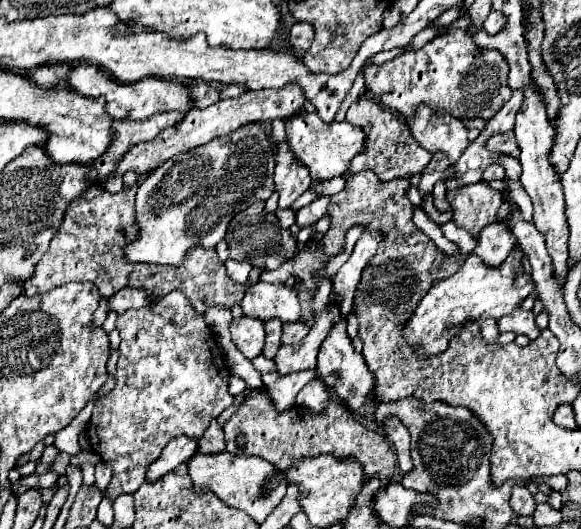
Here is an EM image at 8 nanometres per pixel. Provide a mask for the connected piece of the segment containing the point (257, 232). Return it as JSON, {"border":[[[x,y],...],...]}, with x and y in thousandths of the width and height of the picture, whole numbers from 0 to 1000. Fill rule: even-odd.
{"border":[[[439,380],[429,395],[418,403],[408,403],[387,440],[387,456],[394,463],[394,486],[404,493],[429,493],[435,505],[446,505],[453,512],[477,509],[491,493],[497,493],[508,482],[511,452],[501,444],[497,433],[487,433],[480,425],[480,414],[473,403],[456,399],[453,380]]]}

